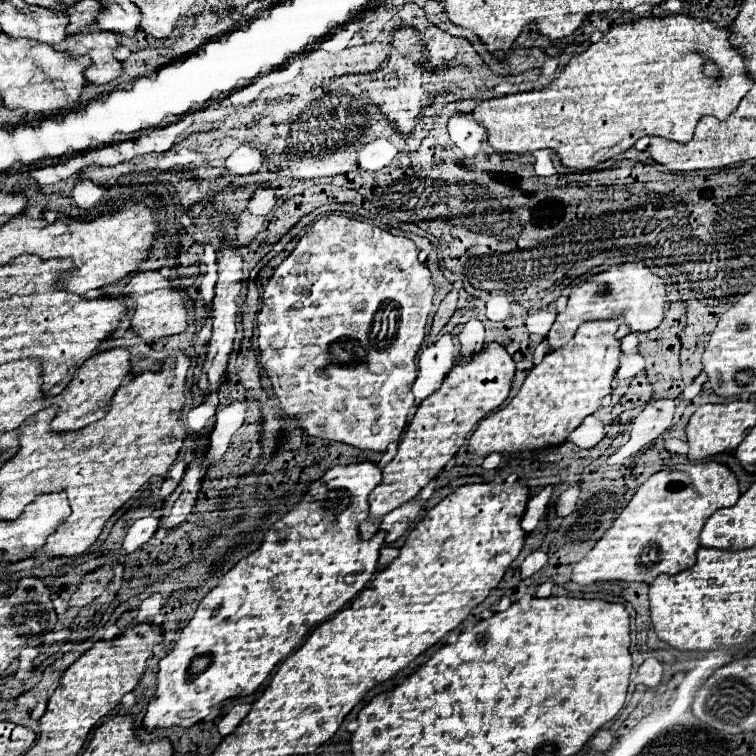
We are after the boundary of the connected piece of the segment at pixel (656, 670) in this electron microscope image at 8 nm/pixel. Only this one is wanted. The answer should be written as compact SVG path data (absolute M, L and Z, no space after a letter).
M655 657L645 659L635 675L635 683L643 683L647 687L657 687L661 683L661 675L663 675L663 667Z

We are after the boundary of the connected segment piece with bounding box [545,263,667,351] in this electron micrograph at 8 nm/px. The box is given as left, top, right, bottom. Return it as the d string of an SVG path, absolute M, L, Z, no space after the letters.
M625 263L619 267L611 267L605 273L593 275L587 281L577 283L569 295L565 311L557 313L557 321L553 323L545 339L549 343L549 349L555 351L575 335L581 323L615 319L615 317L625 317L625 327L629 333L651 331L663 321L665 307L667 307L667 285L661 281L661 277L653 275L651 269L645 267L643 263Z

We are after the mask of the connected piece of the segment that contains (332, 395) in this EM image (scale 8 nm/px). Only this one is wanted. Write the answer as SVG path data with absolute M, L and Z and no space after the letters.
M331 213L331 215L323 215L297 241L297 247L293 249L293 253L275 269L275 275L269 279L265 293L263 293L261 311L257 315L261 365L265 367L265 373L269 375L269 379L273 383L273 391L281 403L281 409L287 415L295 417L311 437L331 439L331 441L353 445L363 451L379 451L379 453L387 451L389 443L401 439L401 433L405 429L405 417L407 417L409 409L413 407L411 385L417 377L415 357L417 357L417 351L425 337L425 323L427 323L427 315L431 311L431 299L433 299L431 273L425 267L425 263L421 263L417 259L419 251L415 251L415 249L417 249L415 243L403 235L393 235L391 231L379 229L365 221L349 219L339 213Z

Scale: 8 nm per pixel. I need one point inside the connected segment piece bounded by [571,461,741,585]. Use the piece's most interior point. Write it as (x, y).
(658, 532)

